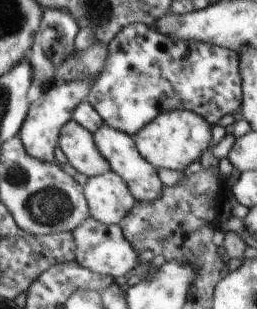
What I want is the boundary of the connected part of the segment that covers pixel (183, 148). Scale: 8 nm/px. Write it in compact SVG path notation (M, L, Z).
M176 109L160 113L132 137L141 157L157 169L186 170L211 148L212 128L213 125L195 112Z

